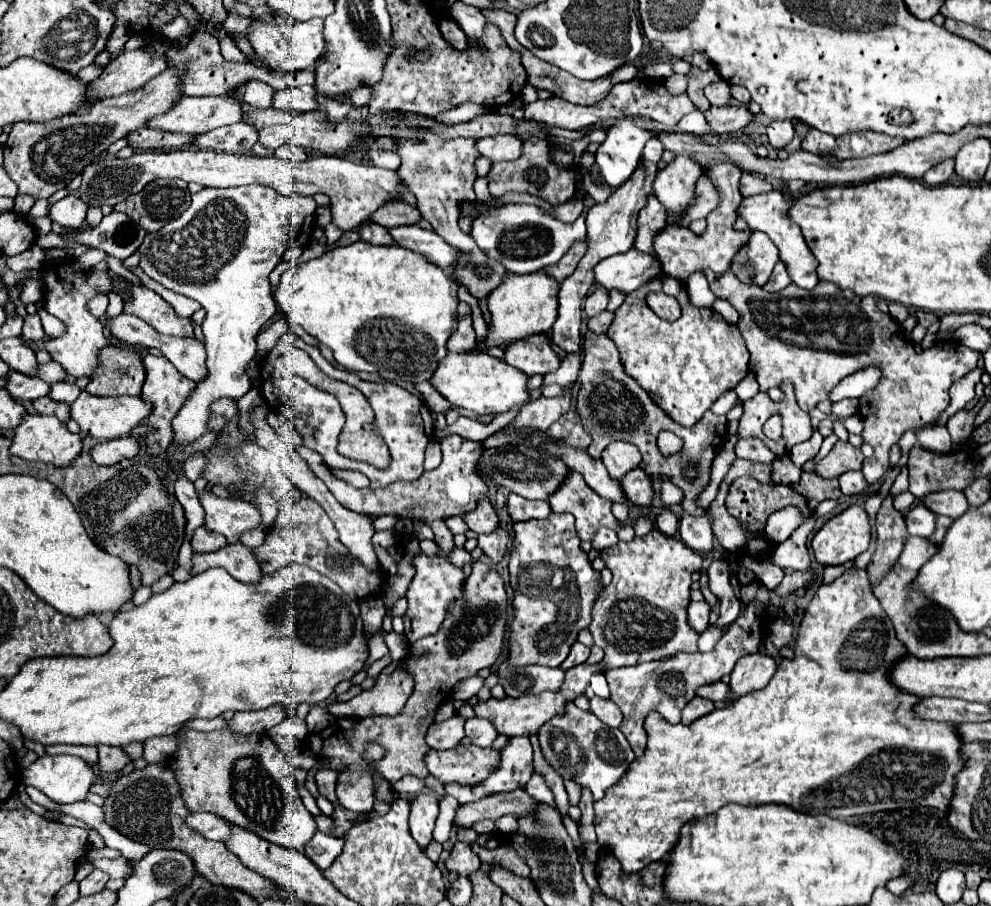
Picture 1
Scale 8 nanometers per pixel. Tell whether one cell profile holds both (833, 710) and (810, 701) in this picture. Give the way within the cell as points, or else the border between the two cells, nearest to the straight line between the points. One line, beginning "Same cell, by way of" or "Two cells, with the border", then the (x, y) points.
Same cell, by way of (822, 708)

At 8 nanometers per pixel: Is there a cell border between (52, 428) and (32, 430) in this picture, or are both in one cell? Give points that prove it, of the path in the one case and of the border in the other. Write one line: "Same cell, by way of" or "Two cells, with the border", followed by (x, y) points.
Same cell, by way of (42, 426)

